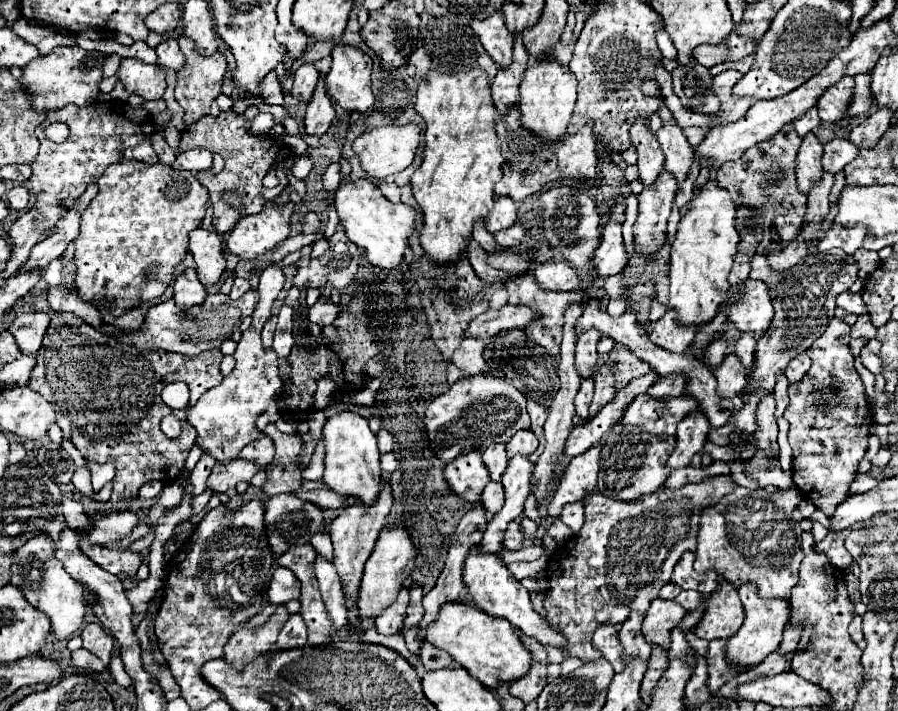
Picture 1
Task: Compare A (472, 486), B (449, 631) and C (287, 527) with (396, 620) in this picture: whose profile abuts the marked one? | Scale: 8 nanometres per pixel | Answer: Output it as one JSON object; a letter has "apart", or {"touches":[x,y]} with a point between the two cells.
{"A":"apart","B":"apart","C":"apart"}

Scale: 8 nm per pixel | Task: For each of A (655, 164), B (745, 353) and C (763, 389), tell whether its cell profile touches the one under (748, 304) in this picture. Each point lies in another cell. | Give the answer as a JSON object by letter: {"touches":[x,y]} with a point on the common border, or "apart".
{"A":"apart","B":{"touches":[751,334]},"C":{"touches":[771,302]}}

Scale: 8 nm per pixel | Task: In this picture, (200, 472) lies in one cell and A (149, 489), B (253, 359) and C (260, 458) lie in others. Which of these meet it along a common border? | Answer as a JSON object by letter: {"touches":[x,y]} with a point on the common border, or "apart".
{"A":"apart","B":{"touches":[210,456]},"C":"apart"}

